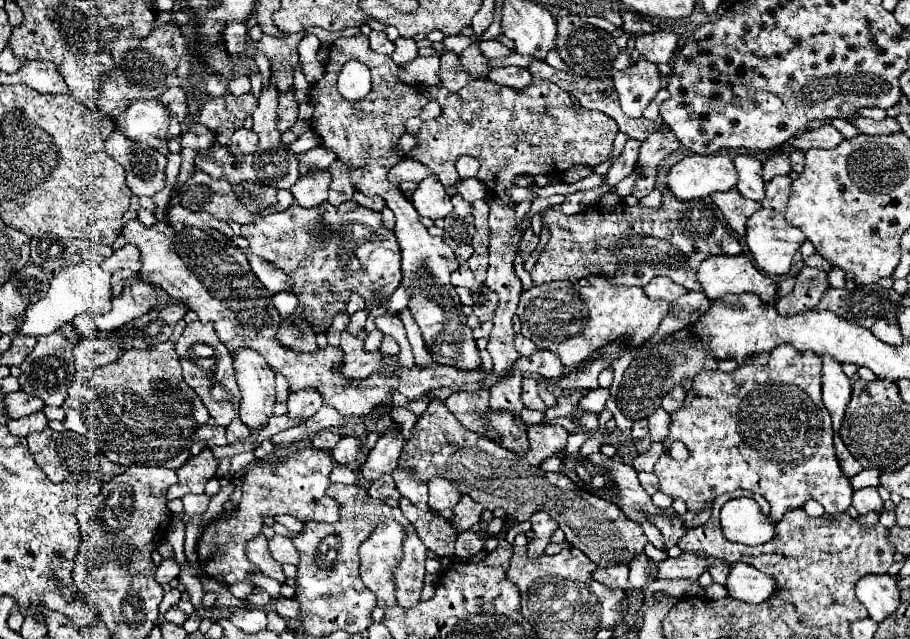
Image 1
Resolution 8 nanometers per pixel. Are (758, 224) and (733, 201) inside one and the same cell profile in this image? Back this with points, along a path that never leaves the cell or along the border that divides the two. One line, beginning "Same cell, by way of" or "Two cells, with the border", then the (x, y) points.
Two cells, with the border (742, 240), (744, 238), (744, 230), (746, 229), (747, 219), (752, 214), (756, 214), (756, 210), (760, 209), (760, 202)

